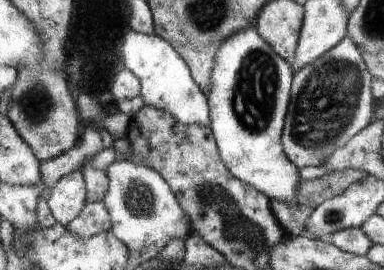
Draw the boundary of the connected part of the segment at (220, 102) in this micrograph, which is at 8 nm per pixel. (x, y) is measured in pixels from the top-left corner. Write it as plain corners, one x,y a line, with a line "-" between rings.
252,24
244,31
236,31
232,37
228,37
228,41
222,43
216,55
216,65
212,69
212,91
207,95
212,119
210,127
224,163
237,178
256,187
270,201
278,201
278,203
296,201
303,180
297,165
294,165
291,158
284,153
282,141
295,73
293,67
284,61
275,49
272,49
268,41
264,41
255,24

